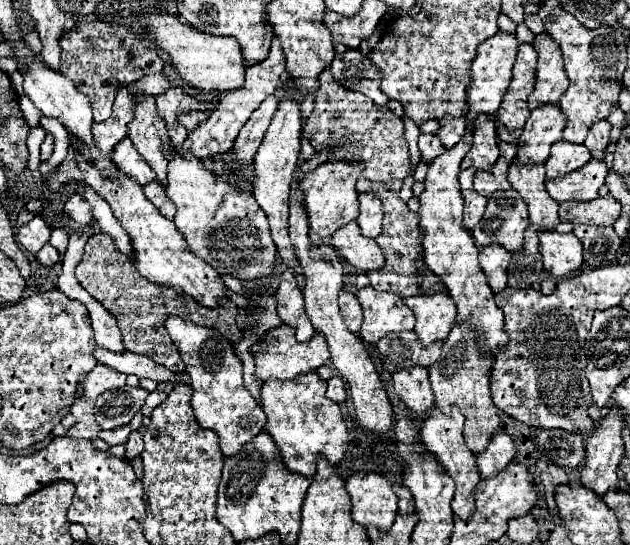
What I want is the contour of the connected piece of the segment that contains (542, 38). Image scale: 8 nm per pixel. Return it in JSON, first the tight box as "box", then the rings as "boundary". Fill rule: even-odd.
{"box":[528,33,568,109],"boundary":[[[540,33],[534,41],[534,49],[538,53],[536,85],[528,95],[528,109],[536,109],[540,105],[558,105],[562,93],[568,89],[560,47],[552,37],[548,37],[548,33]]]}

